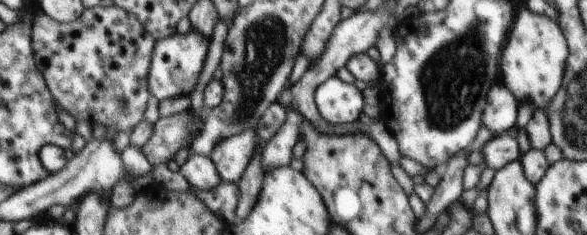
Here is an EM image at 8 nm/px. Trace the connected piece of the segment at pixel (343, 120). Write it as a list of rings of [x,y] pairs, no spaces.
[[[333,76],[322,83],[314,93],[321,117],[333,127],[344,127],[359,120],[365,110],[363,94],[355,84]]]

